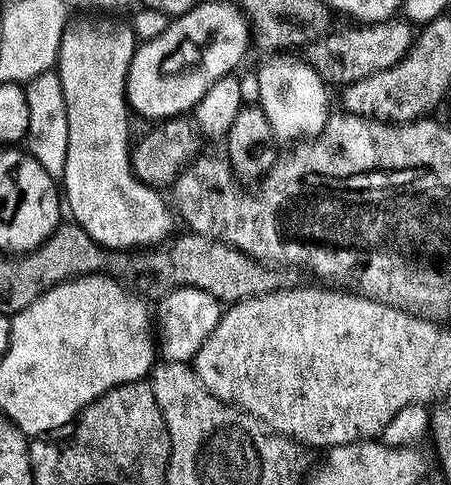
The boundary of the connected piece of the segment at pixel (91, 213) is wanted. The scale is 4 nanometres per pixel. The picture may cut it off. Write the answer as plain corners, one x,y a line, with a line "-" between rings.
106,19
95,29
92,25
71,20
62,30
56,62
56,77
63,95
68,123
67,158
62,178
64,205
72,215
71,220
108,251
130,249
146,243
150,245
169,238
174,231
174,215
167,200
165,203
162,199
163,194
139,180
131,167
131,114
126,99
126,83
128,67
137,46
138,38
136,39
133,29
124,23

